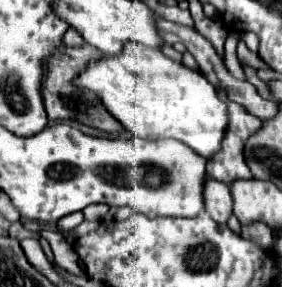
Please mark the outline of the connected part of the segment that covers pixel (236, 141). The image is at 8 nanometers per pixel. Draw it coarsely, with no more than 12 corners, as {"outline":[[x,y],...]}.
{"outline":[[228,104],[222,146],[206,162],[206,172],[224,184],[252,178],[242,146],[260,126],[244,106]]}

